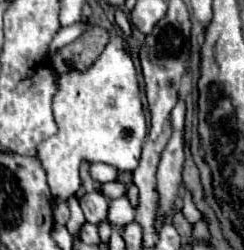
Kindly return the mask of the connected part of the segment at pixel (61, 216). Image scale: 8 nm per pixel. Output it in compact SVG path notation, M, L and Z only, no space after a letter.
M65 201L55 203L55 205L53 205L53 215L55 215L55 221L57 221L57 223L65 225L65 223L69 221L69 207L67 207L67 203L65 203Z

